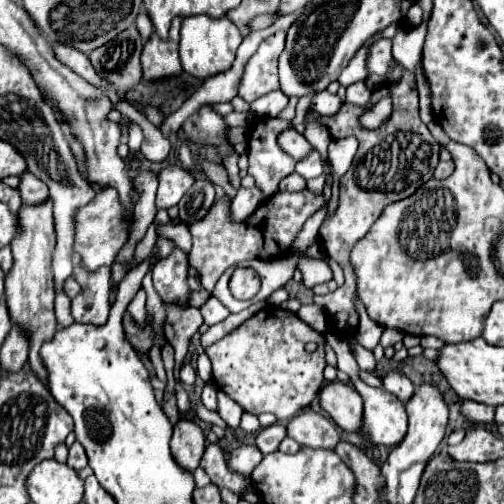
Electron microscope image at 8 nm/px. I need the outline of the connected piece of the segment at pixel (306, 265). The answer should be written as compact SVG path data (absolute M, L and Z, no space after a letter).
M299 255L297 269L299 269L301 275L303 275L305 287L313 287L313 285L317 285L317 283L325 283L327 279L333 277L329 265L327 265L323 259L313 259L313 257Z

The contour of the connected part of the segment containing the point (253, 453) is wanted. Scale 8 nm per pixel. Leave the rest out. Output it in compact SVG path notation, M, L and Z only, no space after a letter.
M255 445L237 447L229 451L229 469L233 469L239 475L251 475L251 471L257 467L261 457L263 455Z

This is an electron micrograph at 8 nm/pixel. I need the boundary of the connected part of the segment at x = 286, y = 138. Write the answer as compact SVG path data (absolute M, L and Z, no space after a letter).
M285 129L279 133L279 147L289 153L293 159L303 159L309 151L311 151L311 145L305 141L305 137L301 133L297 133L295 129Z

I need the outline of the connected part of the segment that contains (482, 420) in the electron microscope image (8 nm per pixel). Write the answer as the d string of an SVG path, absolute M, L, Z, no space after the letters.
M461 399L461 415L469 423L487 425L495 419L495 407L487 407L485 403L475 403L471 399Z

